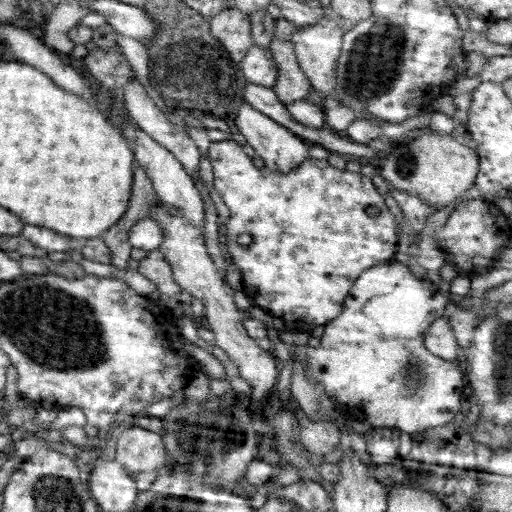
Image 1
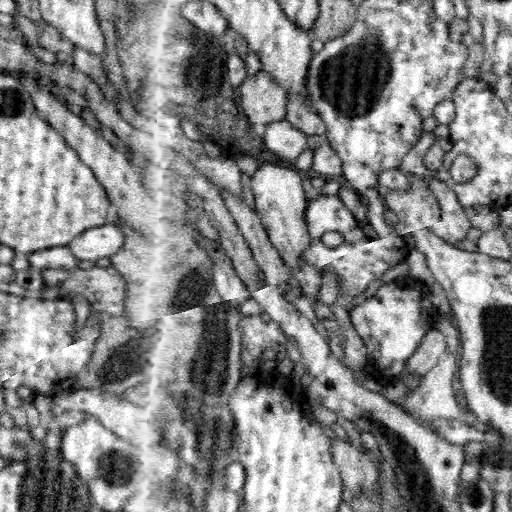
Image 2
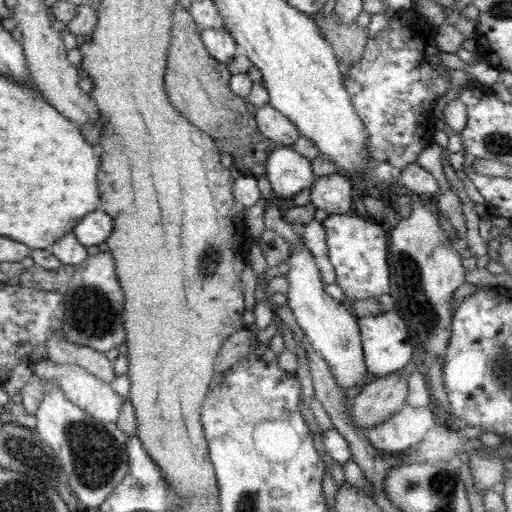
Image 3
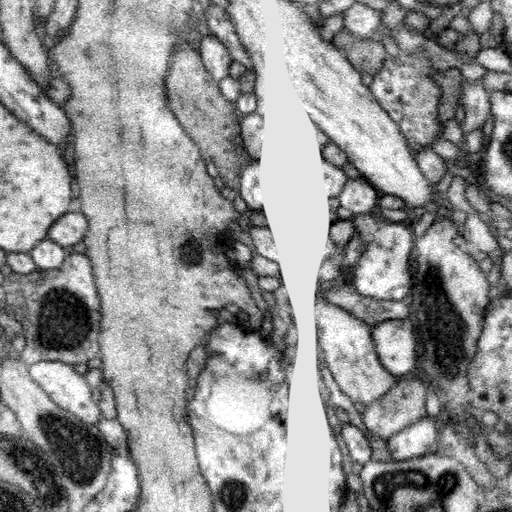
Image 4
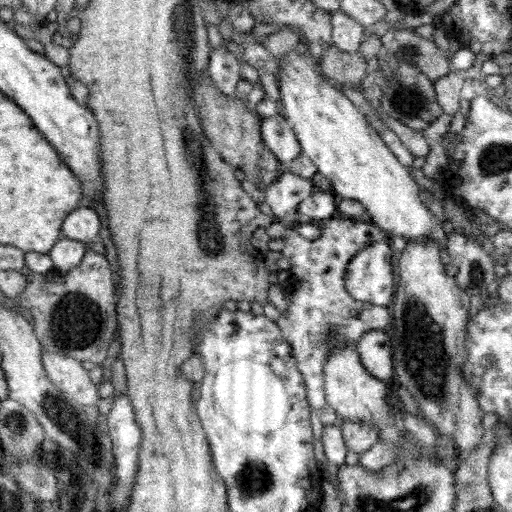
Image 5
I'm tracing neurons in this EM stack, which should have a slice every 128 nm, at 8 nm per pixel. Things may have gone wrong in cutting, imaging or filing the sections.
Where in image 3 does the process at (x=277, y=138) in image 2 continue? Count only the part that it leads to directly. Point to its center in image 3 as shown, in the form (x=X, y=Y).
(x=288, y=173)

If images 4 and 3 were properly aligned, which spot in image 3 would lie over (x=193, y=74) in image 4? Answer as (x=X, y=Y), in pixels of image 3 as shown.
(x=201, y=73)

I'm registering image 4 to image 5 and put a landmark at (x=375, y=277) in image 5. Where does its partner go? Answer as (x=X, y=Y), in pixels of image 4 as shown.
(x=394, y=275)

